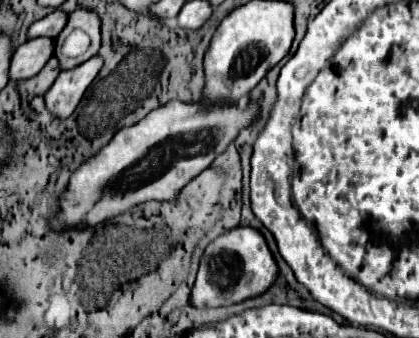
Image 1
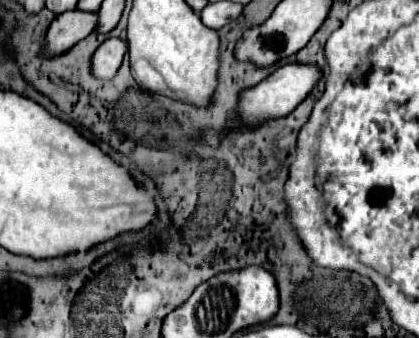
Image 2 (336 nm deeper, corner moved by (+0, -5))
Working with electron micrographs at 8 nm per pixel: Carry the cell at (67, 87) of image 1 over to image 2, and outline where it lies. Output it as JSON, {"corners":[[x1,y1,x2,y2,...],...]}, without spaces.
{"corners":[[109,37,93,55,93,75,99,79,111,79,121,67,125,53,127,43,119,37]]}

